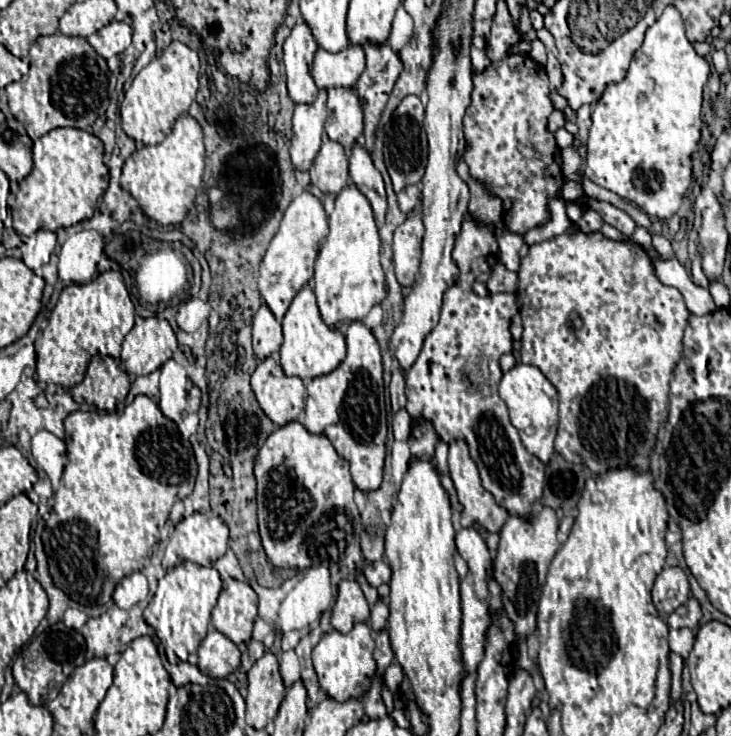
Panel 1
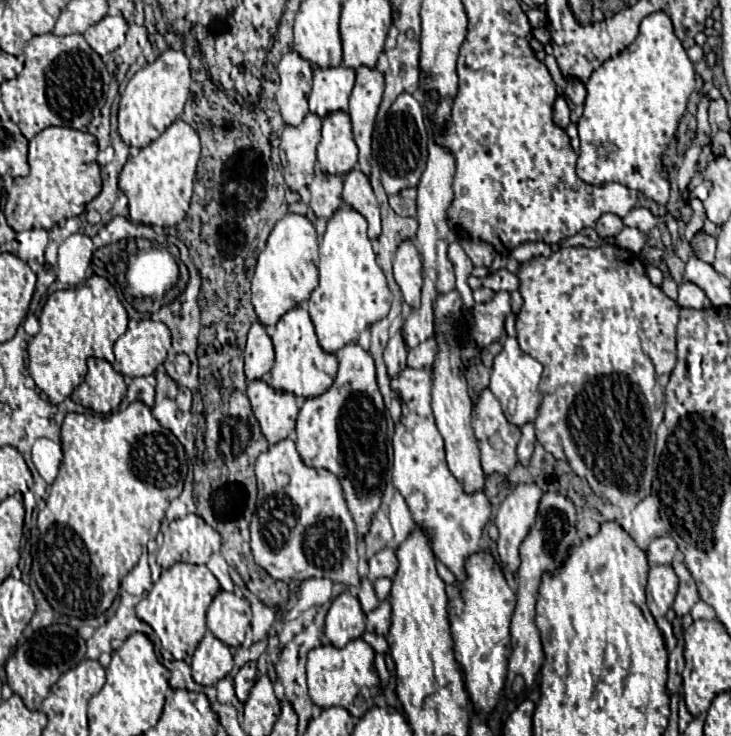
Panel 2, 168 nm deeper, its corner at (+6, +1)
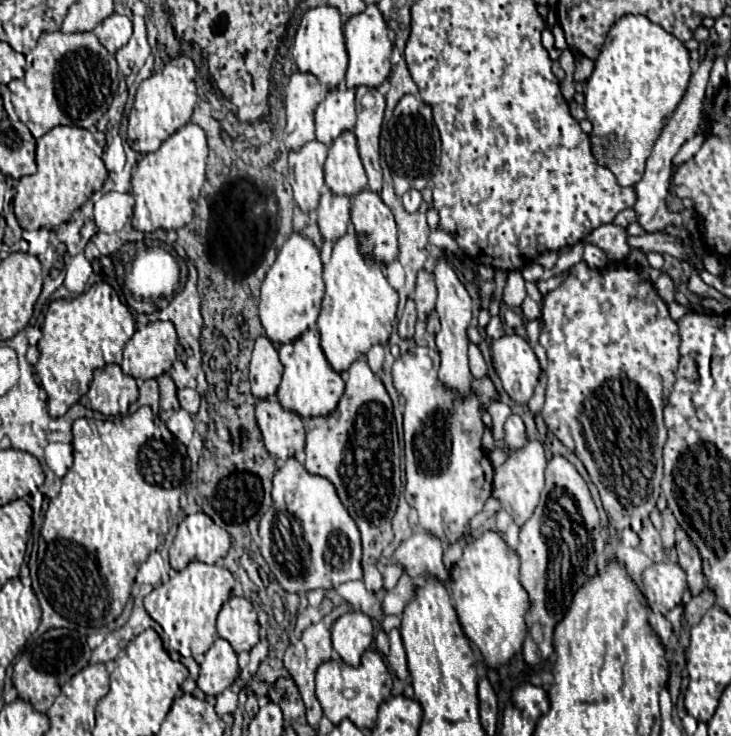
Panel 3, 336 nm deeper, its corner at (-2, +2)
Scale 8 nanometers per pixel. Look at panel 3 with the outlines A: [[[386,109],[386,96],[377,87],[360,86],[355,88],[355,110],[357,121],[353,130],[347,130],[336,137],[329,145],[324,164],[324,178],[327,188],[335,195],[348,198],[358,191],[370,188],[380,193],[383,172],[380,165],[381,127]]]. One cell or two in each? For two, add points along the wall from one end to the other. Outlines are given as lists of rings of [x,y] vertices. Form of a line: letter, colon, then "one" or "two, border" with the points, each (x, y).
A: two, border (353, 130), (360, 160), (365, 170), (367, 187)

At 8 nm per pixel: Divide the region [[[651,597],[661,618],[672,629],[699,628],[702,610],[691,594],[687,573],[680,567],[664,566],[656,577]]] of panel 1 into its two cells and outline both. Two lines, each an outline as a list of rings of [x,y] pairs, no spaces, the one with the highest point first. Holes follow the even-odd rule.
[[[664,566],[651,589],[654,605],[663,619],[684,605],[691,595],[687,573],[678,566]]]
[[[691,595],[684,605],[680,605],[674,613],[666,618],[666,622],[672,629],[692,629],[696,631],[699,628],[699,622],[702,617],[702,610],[696,598]]]

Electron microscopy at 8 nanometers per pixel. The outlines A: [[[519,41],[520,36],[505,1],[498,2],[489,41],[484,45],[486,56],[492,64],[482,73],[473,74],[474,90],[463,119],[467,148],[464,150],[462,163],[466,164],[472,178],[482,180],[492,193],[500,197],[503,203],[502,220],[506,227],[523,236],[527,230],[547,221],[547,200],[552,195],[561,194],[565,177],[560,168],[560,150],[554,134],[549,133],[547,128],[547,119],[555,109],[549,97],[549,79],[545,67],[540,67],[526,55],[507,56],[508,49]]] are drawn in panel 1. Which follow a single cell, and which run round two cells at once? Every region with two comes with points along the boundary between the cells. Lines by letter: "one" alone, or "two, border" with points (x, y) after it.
A: one

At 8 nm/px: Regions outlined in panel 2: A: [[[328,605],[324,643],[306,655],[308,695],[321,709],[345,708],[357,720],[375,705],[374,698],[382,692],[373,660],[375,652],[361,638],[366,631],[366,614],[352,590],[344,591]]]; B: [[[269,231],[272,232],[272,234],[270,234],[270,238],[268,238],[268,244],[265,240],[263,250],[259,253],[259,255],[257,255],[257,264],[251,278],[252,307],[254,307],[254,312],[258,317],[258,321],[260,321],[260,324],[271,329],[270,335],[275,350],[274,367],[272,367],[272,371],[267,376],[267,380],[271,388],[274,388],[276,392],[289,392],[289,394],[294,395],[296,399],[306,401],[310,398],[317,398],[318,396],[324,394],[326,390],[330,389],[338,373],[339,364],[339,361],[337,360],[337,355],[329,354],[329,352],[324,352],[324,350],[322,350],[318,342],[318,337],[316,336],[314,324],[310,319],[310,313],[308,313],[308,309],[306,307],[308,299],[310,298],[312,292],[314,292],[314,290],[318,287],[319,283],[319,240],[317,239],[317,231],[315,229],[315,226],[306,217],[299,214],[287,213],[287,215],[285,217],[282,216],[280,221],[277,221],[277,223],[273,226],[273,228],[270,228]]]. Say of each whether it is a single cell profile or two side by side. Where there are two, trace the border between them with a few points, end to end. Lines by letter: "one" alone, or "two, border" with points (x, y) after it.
A: two, border (360, 638), (351, 639), (342, 647), (336, 647), (329, 642), (324, 642)
B: two, border (305, 305), (301, 304), (293, 307), (271, 329)

